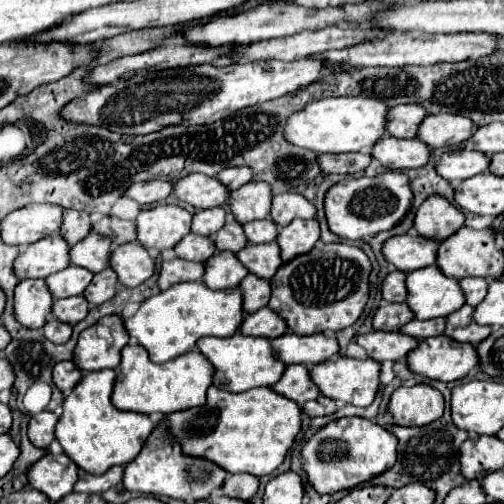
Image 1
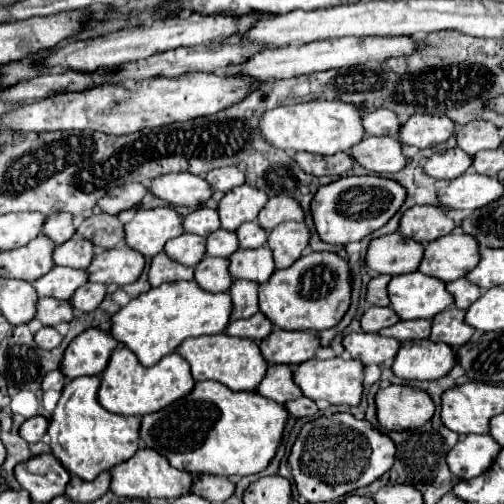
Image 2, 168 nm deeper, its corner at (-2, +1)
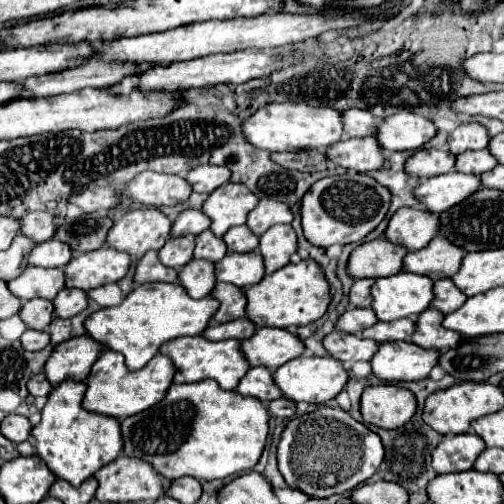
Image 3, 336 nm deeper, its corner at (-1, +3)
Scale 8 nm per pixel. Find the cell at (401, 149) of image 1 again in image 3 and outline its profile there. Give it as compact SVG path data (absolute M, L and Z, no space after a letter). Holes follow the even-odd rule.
M373 136L341 140L327 152L327 158L337 166L343 166L355 172L379 170L385 164L383 150Z

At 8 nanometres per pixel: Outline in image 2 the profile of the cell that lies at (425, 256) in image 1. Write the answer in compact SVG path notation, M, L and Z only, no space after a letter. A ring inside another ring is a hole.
M398 232L376 238L366 250L366 266L372 274L408 274L418 270L424 246L414 240L400 238Z

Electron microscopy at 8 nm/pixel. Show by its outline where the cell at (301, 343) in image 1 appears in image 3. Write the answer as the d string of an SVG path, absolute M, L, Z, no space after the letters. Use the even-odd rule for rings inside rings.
M265 326L249 340L241 342L241 350L251 366L267 366L275 370L285 362L299 358L305 352L305 344L297 332Z

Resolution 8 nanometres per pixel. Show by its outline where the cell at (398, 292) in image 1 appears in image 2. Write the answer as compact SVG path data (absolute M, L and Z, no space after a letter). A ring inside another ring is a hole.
M390 276L372 278L366 288L366 302L372 306L388 306L388 294L386 294L388 282L390 282Z

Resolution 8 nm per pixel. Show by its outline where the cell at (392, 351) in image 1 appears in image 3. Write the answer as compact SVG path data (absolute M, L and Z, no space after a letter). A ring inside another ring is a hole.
M333 330L331 334L327 334L323 340L323 346L327 348L327 352L333 358L337 358L341 362L371 360L379 348L379 344L375 340L367 340L357 334L349 334L349 332L341 332L341 330Z

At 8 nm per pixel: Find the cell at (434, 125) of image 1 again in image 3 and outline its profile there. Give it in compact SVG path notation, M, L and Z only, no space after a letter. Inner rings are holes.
M399 112L383 120L377 140L385 150L419 150L437 134L437 126L417 114Z

